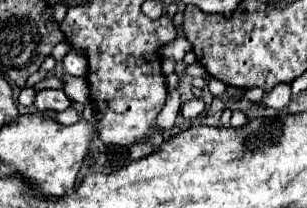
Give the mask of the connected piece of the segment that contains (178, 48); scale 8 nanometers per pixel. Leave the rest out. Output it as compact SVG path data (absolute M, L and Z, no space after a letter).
M181 36L160 48L159 52L163 58L171 58L178 61L182 60L184 55L191 50L192 44Z

